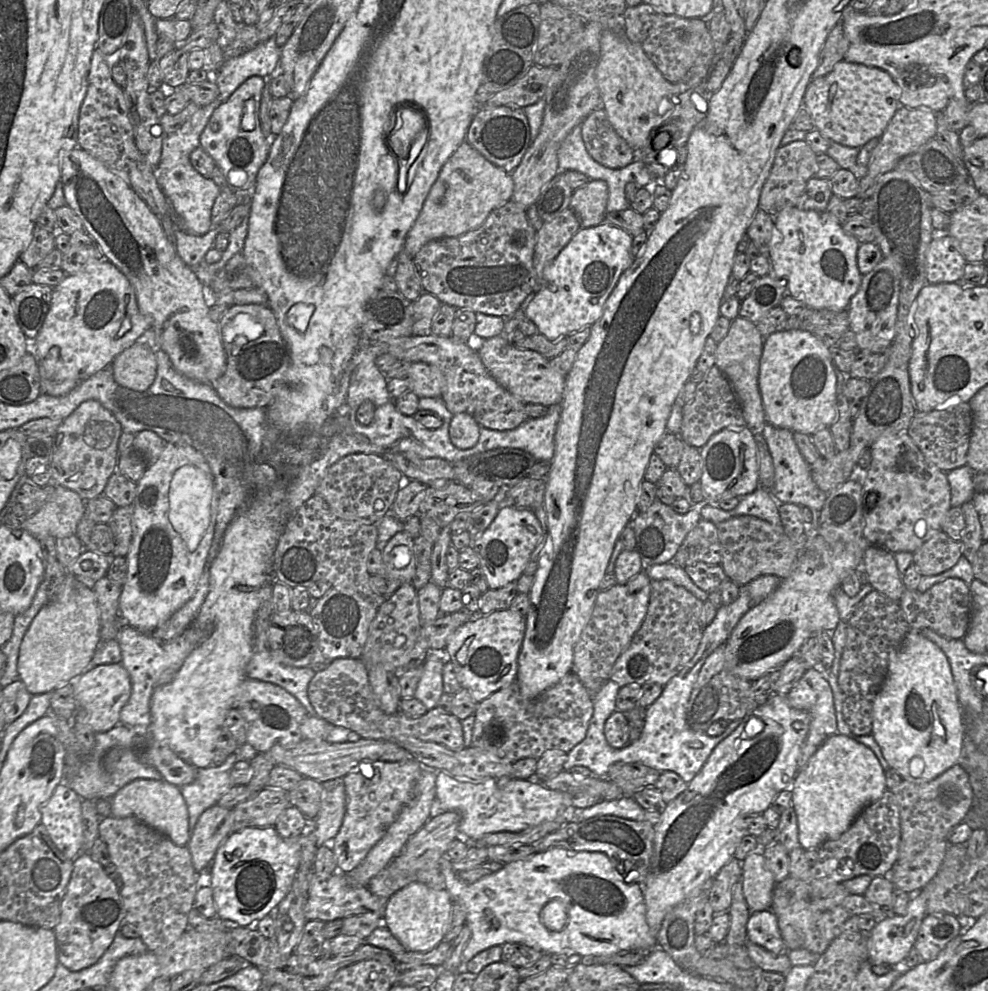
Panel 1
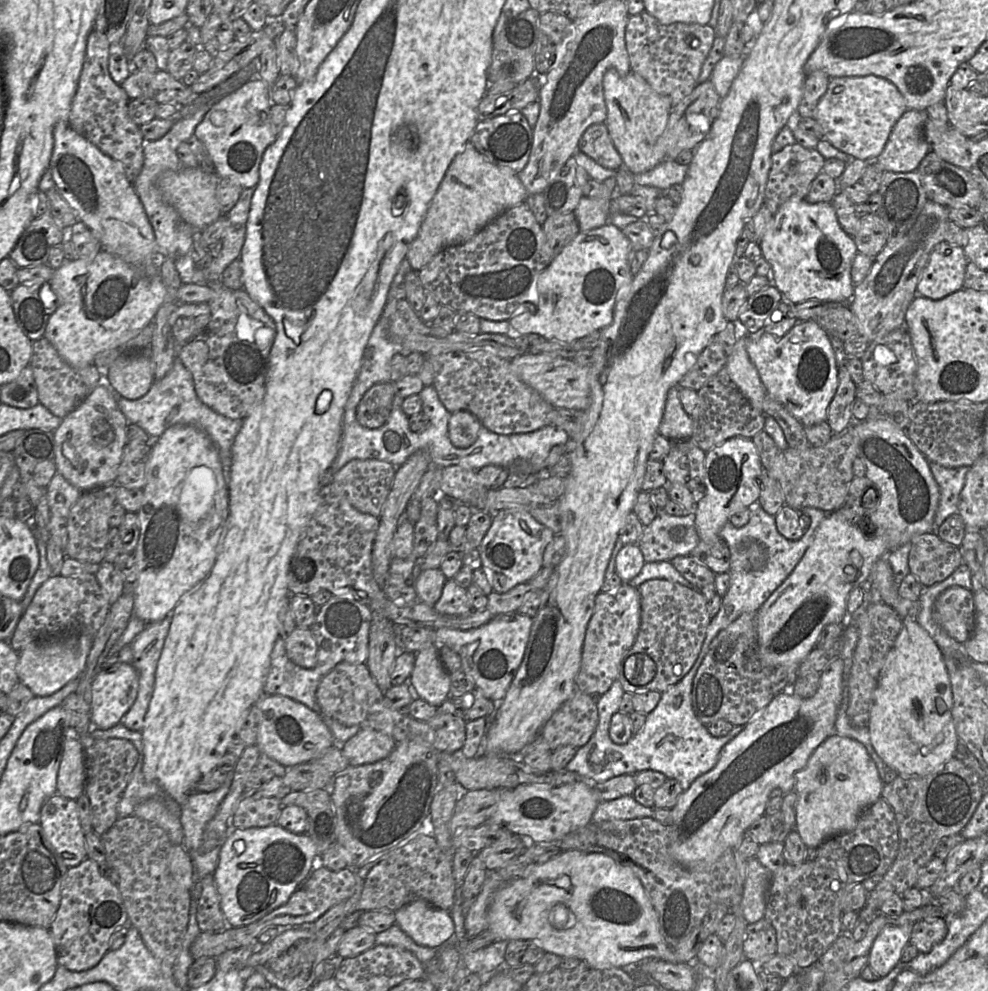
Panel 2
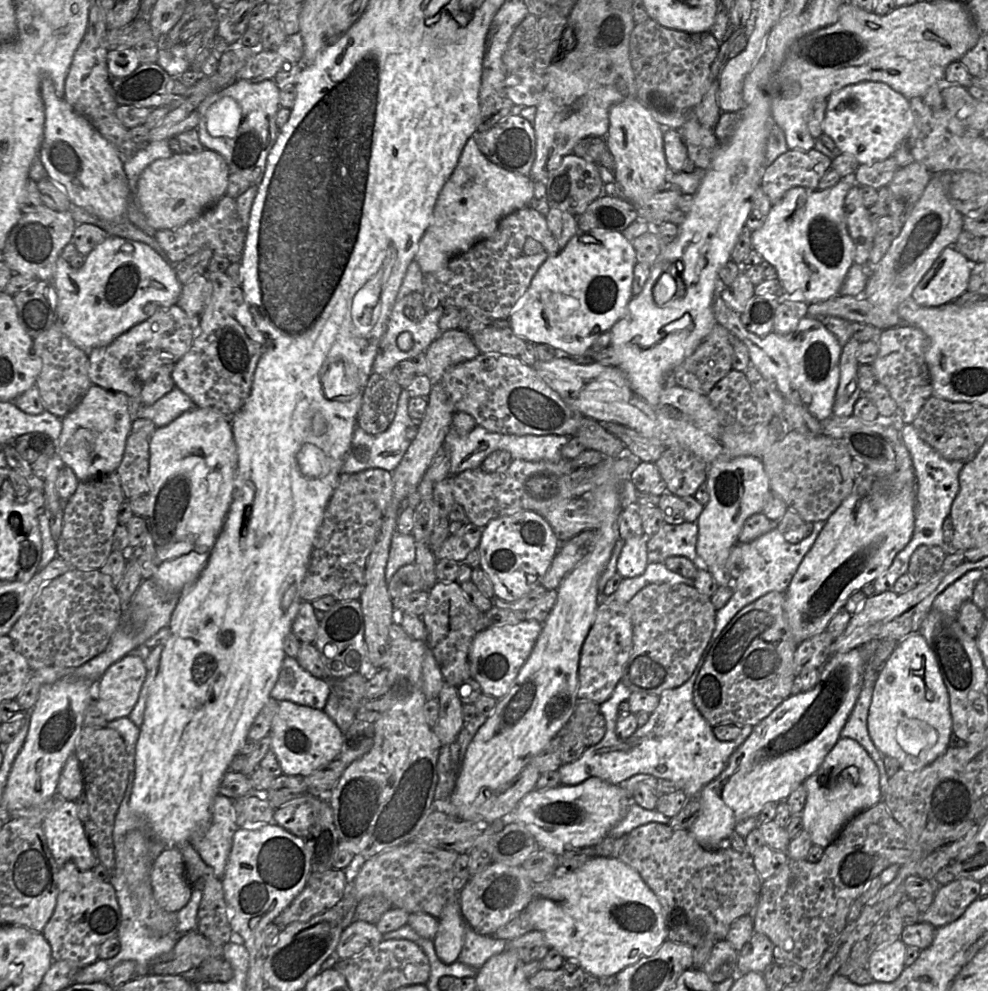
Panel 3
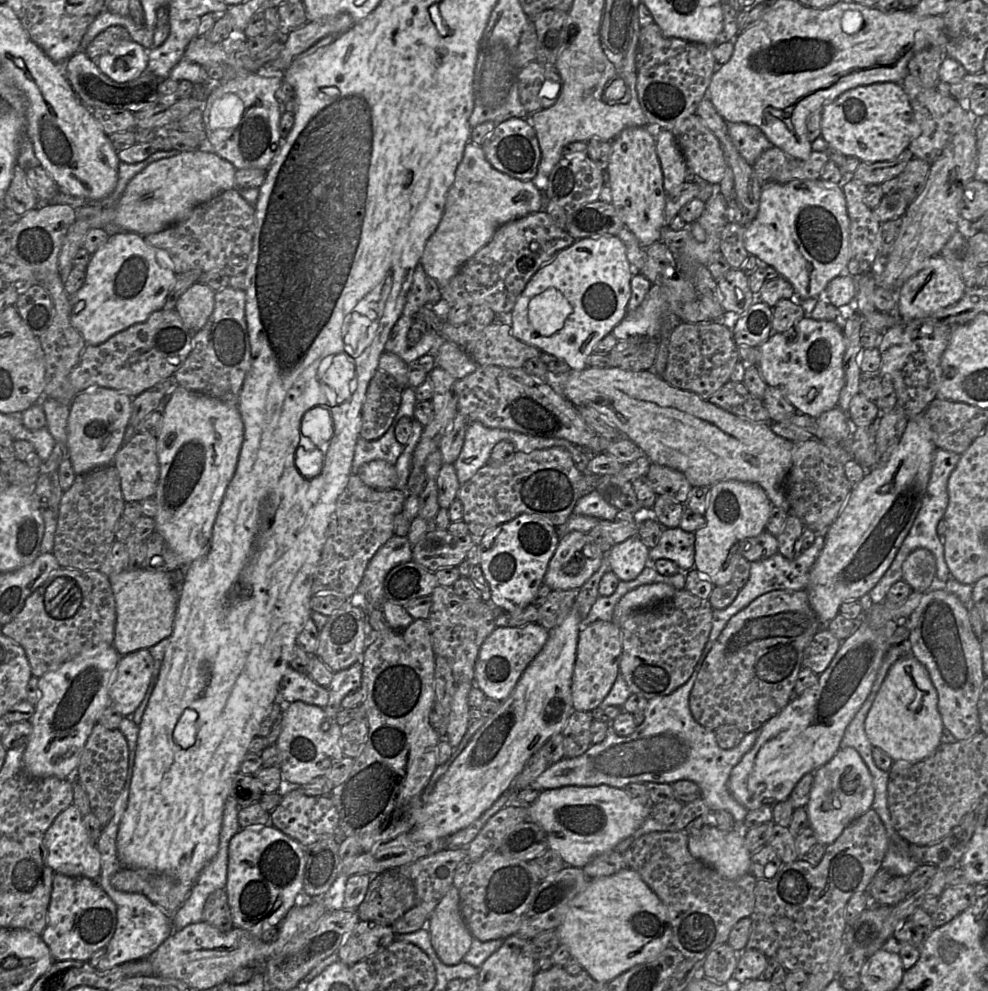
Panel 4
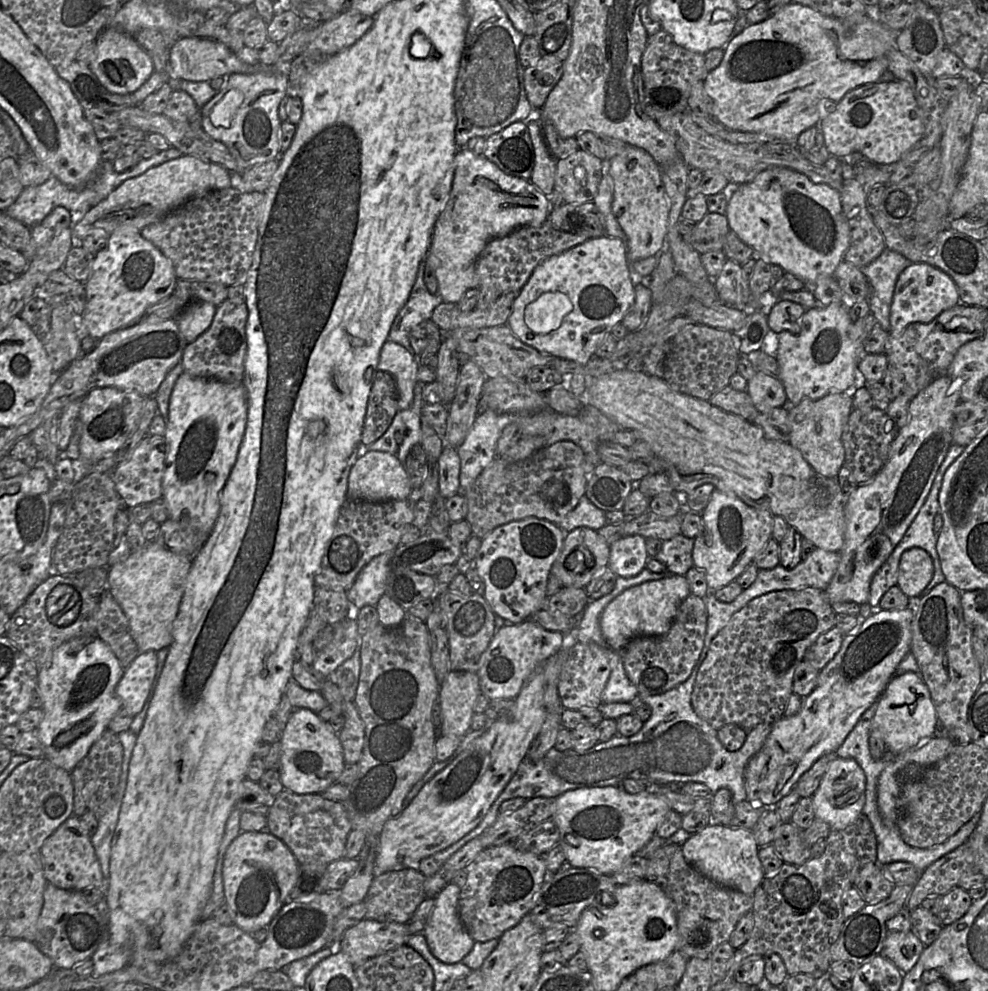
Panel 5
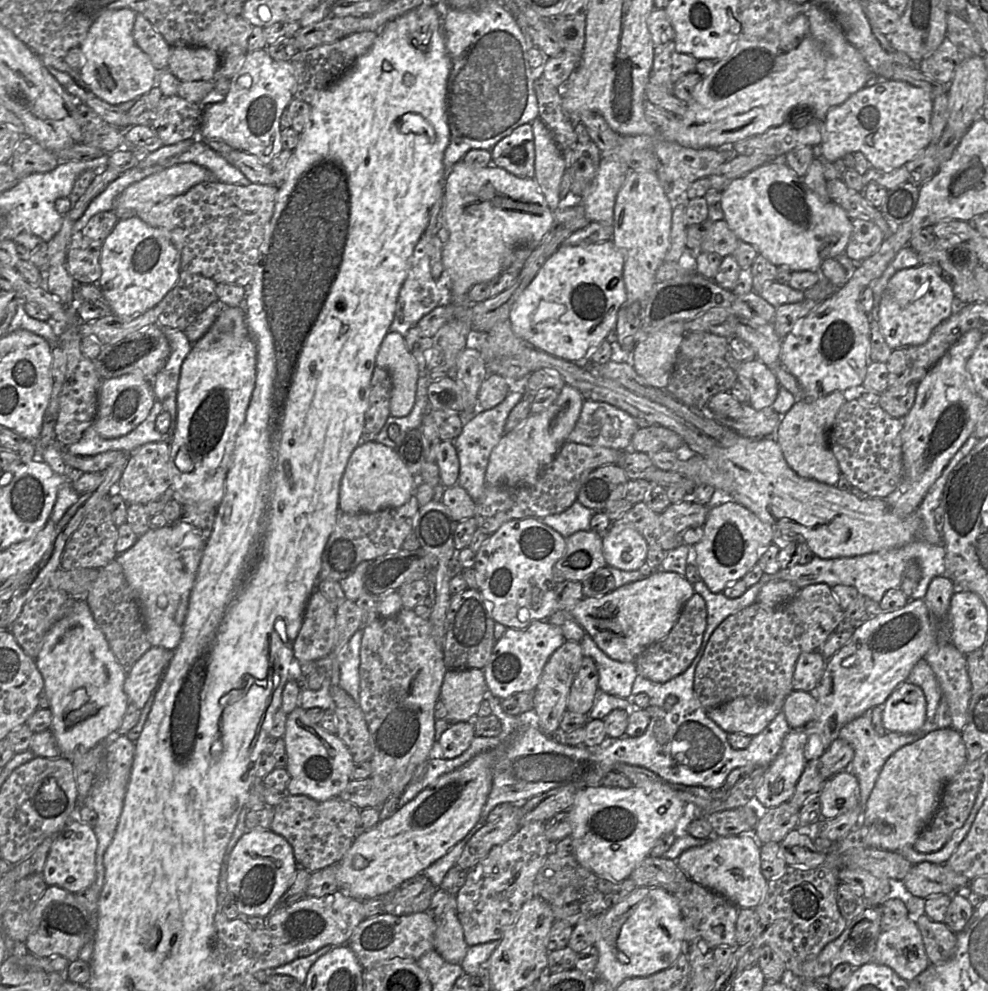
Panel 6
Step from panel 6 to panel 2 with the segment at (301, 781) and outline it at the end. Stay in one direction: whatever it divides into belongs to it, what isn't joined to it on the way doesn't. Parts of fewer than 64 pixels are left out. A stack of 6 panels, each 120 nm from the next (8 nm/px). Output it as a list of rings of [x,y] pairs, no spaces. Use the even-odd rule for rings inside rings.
[[[263,694],[254,705],[260,712],[256,746],[261,754],[284,767],[313,761],[336,744],[321,715],[298,701],[286,696]]]

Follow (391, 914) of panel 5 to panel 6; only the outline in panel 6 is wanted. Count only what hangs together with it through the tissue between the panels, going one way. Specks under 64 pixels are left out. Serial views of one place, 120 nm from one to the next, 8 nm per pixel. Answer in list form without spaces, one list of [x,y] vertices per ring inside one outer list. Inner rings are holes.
[[[419,873],[377,898],[383,900],[385,913],[403,916],[427,911],[436,890],[437,887],[422,873]]]

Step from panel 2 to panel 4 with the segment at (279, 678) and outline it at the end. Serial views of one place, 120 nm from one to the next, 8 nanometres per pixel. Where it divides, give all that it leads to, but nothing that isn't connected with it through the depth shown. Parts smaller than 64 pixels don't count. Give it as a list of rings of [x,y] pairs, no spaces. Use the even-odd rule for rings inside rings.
[[[288,667],[280,681],[278,696],[284,703],[301,701],[325,708],[329,702],[329,689],[318,685],[308,674]]]

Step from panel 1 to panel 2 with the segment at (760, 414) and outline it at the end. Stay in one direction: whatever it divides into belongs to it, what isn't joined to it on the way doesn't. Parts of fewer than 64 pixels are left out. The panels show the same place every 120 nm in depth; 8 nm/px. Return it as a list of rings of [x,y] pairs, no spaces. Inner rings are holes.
[[[746,335],[740,336],[736,341],[732,352],[727,357],[726,369],[751,405],[763,412],[763,401],[767,391],[749,358],[746,350]]]

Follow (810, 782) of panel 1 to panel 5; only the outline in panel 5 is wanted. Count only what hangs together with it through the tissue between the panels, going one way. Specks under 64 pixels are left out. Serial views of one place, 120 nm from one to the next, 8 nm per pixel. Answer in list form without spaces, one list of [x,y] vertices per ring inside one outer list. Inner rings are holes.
[[[836,757],[830,763],[812,799],[817,819],[828,823],[832,830],[846,828],[863,814],[866,799],[865,772],[854,759]]]

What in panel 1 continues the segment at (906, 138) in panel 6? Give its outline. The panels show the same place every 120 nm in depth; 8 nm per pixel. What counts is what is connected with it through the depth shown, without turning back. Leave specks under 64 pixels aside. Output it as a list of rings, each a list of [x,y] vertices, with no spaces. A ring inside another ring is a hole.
[[[838,62],[827,75],[812,79],[803,106],[809,111],[815,129],[831,142],[861,148],[869,140],[879,138],[899,109],[901,89],[889,73],[864,64]]]

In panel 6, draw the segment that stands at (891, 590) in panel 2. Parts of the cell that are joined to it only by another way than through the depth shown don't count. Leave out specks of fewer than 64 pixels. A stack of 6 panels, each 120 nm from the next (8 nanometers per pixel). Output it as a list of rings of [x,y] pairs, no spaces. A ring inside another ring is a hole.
[[[902,682],[882,705],[882,721],[887,732],[916,733],[926,721],[926,699],[923,690]]]

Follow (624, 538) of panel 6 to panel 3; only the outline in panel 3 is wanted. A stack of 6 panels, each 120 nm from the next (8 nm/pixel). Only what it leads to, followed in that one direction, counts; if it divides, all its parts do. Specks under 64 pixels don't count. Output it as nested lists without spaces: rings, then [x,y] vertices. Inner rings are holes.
[[[642,535],[625,540],[619,554],[616,569],[622,578],[641,575],[647,564],[647,538]]]

